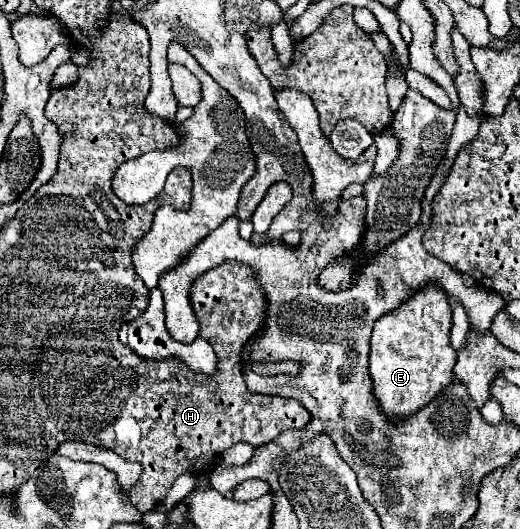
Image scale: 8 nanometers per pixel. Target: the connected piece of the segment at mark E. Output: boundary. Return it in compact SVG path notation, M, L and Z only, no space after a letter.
M428 283L422 289L418 289L410 299L400 303L390 313L382 315L372 329L370 339L370 377L374 383L374 395L380 403L380 409L392 419L392 417L408 417L422 407L426 407L436 393L450 385L454 379L454 363L456 363L456 351L450 345L450 327L452 327L452 307L444 293L444 289L436 283Z

